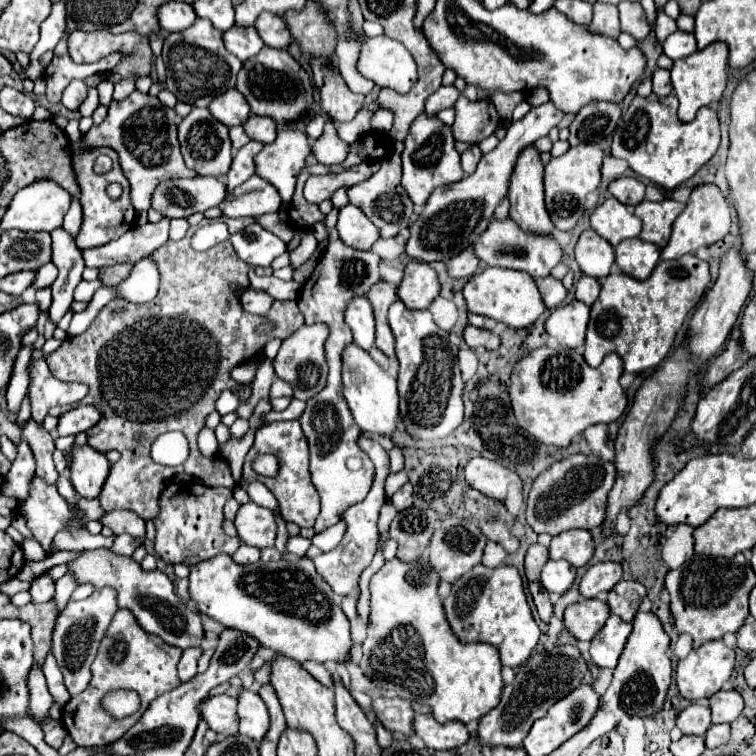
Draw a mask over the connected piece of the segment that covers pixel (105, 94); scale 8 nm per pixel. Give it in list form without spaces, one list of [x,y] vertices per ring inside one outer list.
[[[103,80],[103,82],[99,82],[97,90],[99,90],[99,102],[103,106],[109,106],[111,104],[111,96],[113,96],[113,84],[109,80]]]

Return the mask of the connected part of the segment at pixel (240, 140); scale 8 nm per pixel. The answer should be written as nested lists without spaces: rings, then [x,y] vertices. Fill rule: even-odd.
[[[229,128],[229,138],[233,142],[233,150],[239,150],[249,142],[249,136],[243,132],[243,128]]]

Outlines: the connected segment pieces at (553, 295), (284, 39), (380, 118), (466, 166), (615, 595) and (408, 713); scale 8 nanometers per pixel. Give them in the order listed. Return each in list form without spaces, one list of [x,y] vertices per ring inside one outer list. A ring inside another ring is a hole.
[[[545,276],[545,278],[537,278],[537,286],[543,294],[543,300],[545,300],[545,306],[547,308],[557,308],[565,296],[567,296],[567,290],[563,286],[561,280],[555,280],[553,276]]]
[[[263,12],[255,24],[261,40],[271,46],[271,48],[277,48],[277,50],[287,50],[289,44],[293,42],[293,36],[285,24],[283,18],[279,16],[273,16],[269,12]]]
[[[375,110],[371,114],[371,130],[373,132],[387,134],[391,130],[391,124],[393,124],[393,112],[389,112],[389,110]]]
[[[473,144],[469,150],[465,150],[463,154],[461,154],[461,164],[463,164],[463,172],[469,176],[473,170],[475,170],[475,166],[477,166],[477,162],[481,160],[481,150],[479,150],[479,144]]]
[[[621,580],[615,584],[613,590],[609,590],[607,604],[611,608],[611,614],[619,616],[625,622],[631,622],[641,600],[645,596],[645,586],[639,582],[627,582]]]
[[[377,698],[373,702],[373,710],[379,722],[399,736],[407,736],[413,732],[413,708],[409,700],[403,698]]]

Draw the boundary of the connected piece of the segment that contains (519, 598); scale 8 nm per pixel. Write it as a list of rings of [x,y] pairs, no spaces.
[[[475,566],[453,584],[451,594],[443,600],[443,608],[457,640],[461,640],[463,644],[487,642],[497,646],[503,666],[521,666],[539,642],[539,626],[533,620],[531,608],[525,598],[523,582],[515,566]]]

